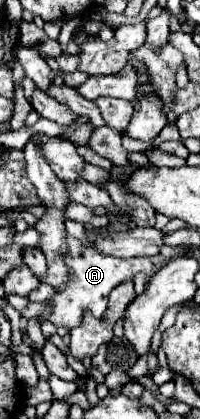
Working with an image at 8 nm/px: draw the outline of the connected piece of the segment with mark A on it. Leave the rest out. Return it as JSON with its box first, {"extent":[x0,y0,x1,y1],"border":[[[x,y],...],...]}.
{"extent":[37,235,157,329],"border":[[[67,235],[67,249],[69,251],[65,255],[65,265],[69,267],[69,273],[73,279],[67,281],[65,285],[57,287],[55,295],[45,301],[51,305],[51,311],[41,313],[37,317],[39,323],[49,321],[55,327],[73,329],[73,327],[81,325],[83,311],[91,311],[95,317],[101,317],[107,309],[107,297],[109,297],[111,289],[115,289],[125,279],[133,279],[141,271],[147,273],[147,277],[151,277],[157,271],[157,267],[153,265],[153,261],[149,257],[131,257],[131,259],[107,257],[107,255],[101,255],[95,249],[87,247],[85,243],[81,243],[81,239],[75,239],[71,235]]]}

